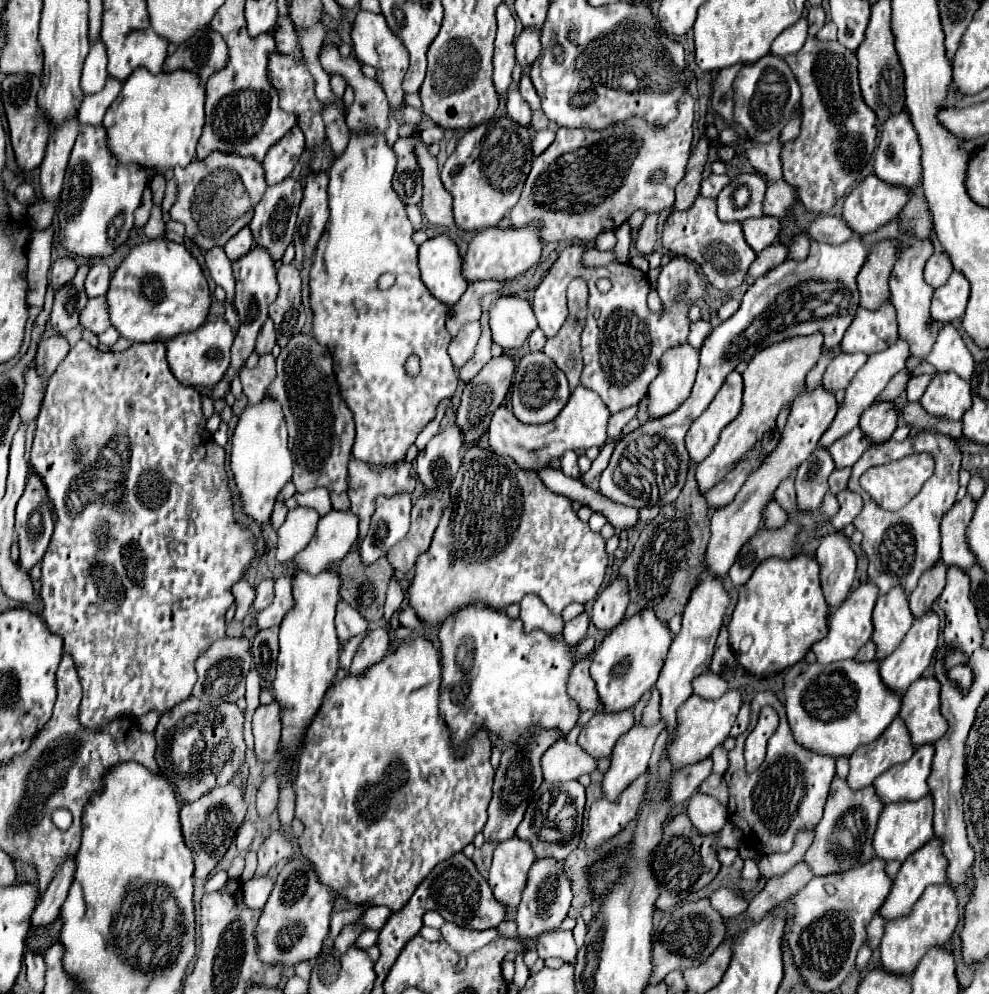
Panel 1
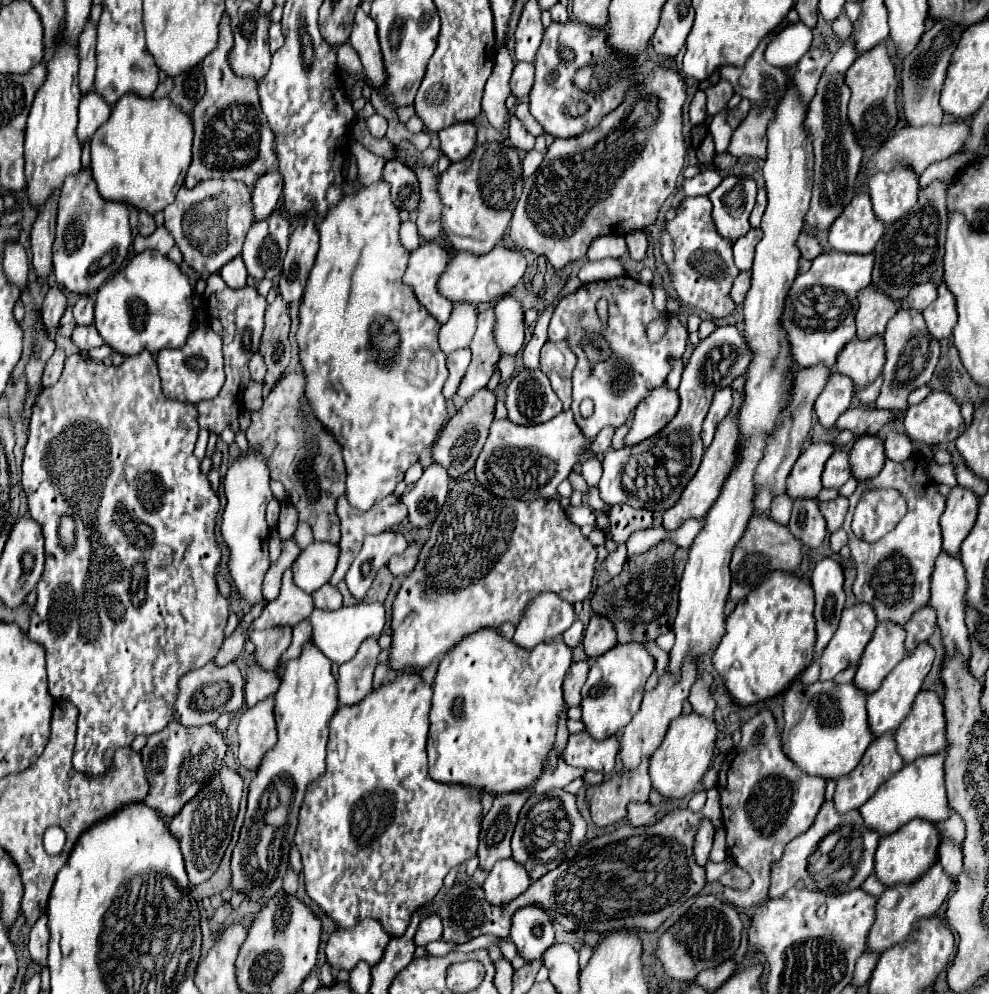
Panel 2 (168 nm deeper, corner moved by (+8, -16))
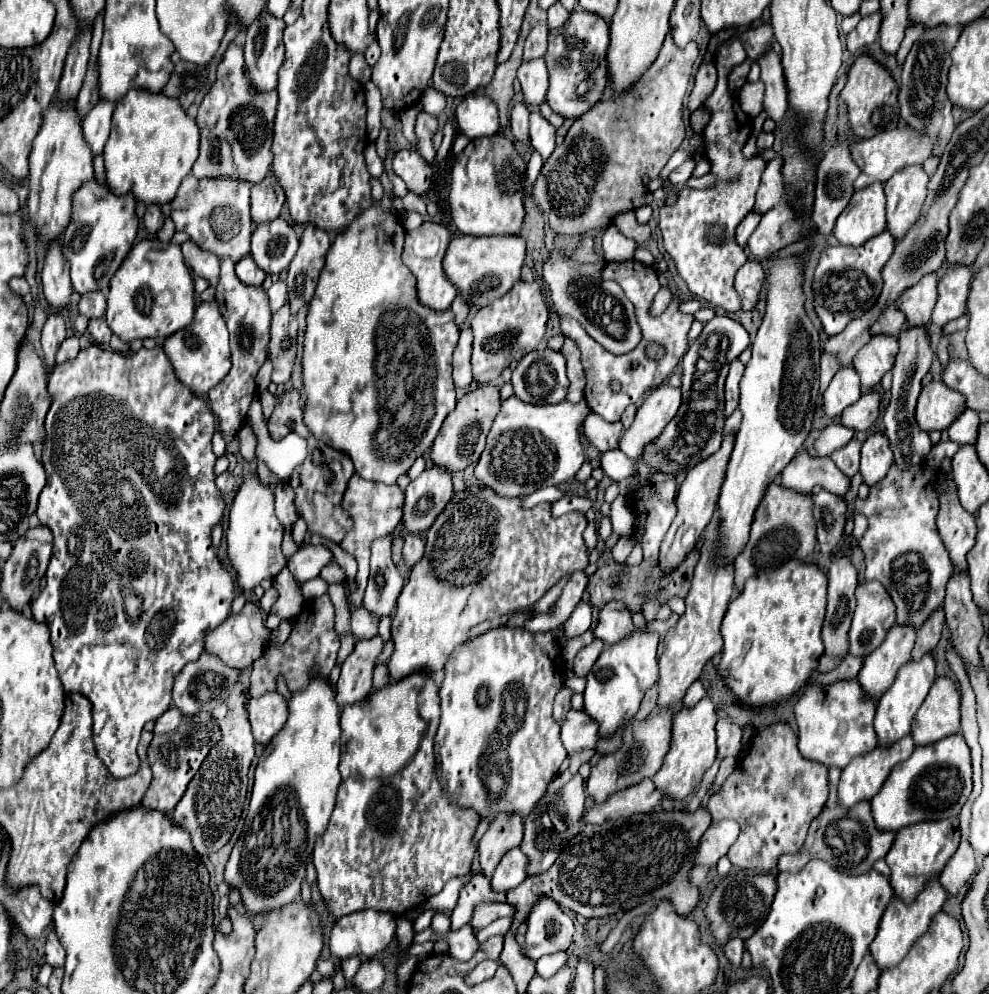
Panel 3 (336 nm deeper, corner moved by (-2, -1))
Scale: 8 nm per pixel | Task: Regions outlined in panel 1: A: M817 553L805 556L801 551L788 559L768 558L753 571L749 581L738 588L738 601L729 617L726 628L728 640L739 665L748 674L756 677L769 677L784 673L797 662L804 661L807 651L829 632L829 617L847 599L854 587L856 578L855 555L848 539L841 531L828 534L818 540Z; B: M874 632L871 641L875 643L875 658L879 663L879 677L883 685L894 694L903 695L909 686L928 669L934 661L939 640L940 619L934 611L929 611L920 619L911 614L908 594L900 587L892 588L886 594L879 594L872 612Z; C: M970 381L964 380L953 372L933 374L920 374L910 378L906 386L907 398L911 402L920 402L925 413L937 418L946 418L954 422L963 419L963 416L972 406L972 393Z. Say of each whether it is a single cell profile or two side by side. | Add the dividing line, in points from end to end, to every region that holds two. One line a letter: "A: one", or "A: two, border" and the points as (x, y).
A: two, border (812, 556), (816, 559), (819, 568), (819, 581), (830, 613)
B: two, border (914, 618), (904, 638), (880, 663)
C: two, border (934, 376), (920, 396), (920, 401)

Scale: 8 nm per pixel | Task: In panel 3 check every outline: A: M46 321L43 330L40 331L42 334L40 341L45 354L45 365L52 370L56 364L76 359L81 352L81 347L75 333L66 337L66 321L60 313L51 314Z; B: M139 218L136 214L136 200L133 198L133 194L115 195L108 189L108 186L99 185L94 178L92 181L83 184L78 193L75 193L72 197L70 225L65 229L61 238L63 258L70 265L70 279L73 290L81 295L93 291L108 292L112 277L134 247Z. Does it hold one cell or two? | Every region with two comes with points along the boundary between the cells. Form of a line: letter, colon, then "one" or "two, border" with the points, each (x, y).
A: two, border (66, 337), (56, 350), (56, 363)
B: one

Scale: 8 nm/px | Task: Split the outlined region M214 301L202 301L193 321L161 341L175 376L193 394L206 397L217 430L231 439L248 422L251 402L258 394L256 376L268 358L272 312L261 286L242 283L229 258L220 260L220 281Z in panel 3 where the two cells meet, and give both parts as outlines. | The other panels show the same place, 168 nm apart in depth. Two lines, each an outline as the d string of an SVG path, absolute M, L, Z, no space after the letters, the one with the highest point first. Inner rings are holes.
M229 258L220 260L220 281L216 286L215 299L229 330L232 366L226 377L210 389L206 399L215 417L217 430L229 440L237 436L237 432L248 422L251 402L258 394L256 376L268 358L272 312L263 287L242 283Z
M217 300L202 302L199 307L196 307L193 321L173 335L166 337L160 344L173 364L177 379L193 394L207 397L210 389L226 377L231 370L232 362L230 334Z

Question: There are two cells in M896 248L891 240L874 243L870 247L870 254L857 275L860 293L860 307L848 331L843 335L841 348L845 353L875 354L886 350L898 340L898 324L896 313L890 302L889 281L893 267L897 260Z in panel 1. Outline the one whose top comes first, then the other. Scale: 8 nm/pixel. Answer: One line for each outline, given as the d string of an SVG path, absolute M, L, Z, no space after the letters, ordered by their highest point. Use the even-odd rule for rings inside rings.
M891 240L874 243L870 247L869 257L857 275L861 308L878 310L890 301L889 281L897 257Z
M891 302L878 310L857 309L857 315L843 335L841 348L845 353L875 354L886 350L898 340L896 313Z

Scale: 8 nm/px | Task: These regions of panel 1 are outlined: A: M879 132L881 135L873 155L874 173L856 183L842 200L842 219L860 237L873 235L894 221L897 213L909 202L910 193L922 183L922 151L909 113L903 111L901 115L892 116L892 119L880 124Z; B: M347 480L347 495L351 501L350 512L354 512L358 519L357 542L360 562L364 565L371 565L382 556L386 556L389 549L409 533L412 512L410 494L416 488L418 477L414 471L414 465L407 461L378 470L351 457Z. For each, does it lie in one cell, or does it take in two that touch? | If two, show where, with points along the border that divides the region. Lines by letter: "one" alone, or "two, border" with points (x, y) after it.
A: two, border (874, 172), (887, 183), (897, 185), (910, 192)
B: two, border (409, 495), (405, 492), (389, 496), (381, 495), (375, 501), (366, 536), (358, 543)

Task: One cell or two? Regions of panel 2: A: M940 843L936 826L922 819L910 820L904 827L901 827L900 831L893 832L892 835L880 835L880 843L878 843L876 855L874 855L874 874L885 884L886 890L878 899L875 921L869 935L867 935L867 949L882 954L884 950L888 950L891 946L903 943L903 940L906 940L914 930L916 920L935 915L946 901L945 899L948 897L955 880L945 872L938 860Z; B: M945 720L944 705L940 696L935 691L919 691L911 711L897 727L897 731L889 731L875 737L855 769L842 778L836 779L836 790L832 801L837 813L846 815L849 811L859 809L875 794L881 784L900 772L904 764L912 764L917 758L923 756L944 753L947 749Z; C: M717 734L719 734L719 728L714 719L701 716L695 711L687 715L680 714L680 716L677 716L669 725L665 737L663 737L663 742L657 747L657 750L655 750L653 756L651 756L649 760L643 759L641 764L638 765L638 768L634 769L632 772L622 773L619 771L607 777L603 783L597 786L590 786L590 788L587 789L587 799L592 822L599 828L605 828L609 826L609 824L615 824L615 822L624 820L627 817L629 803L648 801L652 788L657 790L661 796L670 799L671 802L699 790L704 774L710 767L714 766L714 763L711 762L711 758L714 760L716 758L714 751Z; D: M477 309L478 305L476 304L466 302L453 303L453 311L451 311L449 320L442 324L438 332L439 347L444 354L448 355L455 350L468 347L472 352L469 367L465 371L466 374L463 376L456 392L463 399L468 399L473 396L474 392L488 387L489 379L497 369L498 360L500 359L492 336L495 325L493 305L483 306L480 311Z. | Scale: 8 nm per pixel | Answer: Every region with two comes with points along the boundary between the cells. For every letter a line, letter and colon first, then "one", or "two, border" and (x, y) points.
A: two, border (937, 858), (913, 882), (900, 882), (886, 887)
B: two, border (894, 731), (893, 736), (896, 749), (904, 763)
C: two, border (649, 760), (647, 773), (652, 787)
D: two, border (478, 311), (474, 332), (468, 346)

